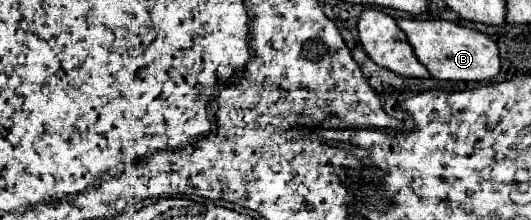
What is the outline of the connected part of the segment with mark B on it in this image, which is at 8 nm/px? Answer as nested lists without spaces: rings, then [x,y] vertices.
[[[397,20],[407,34],[417,60],[441,80],[491,80],[501,72],[501,58],[497,44],[483,32],[457,26],[447,20]]]

